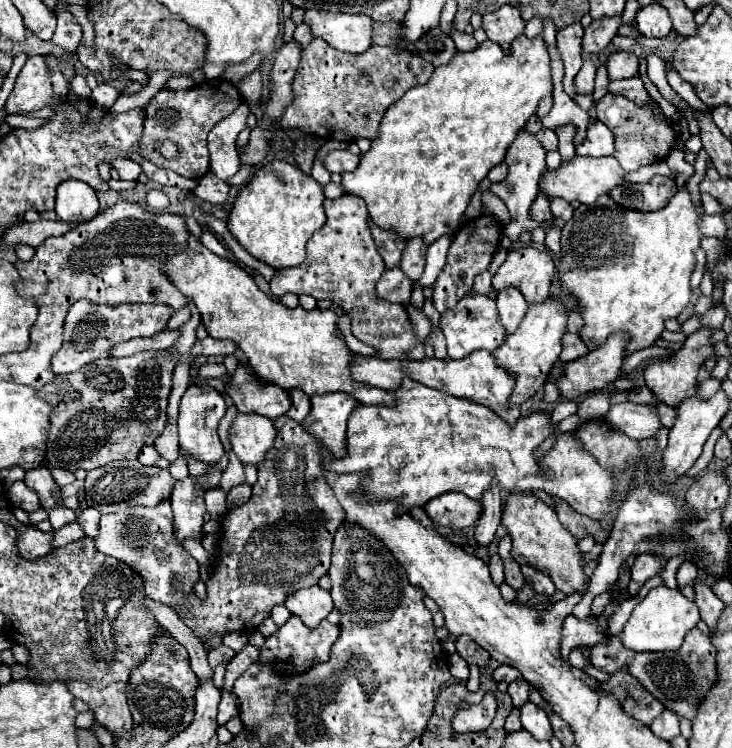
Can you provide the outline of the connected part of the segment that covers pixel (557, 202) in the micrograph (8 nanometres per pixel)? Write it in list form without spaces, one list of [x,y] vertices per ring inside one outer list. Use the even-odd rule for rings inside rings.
[[[555,198],[550,201],[550,208],[552,214],[560,217],[565,222],[569,221],[573,217],[574,208],[571,204],[562,198]]]

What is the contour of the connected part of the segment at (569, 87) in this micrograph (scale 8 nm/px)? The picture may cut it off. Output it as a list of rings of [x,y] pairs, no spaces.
[[[579,22],[569,24],[565,30],[557,32],[557,48],[559,48],[563,64],[565,64],[563,88],[571,98],[575,98],[575,94],[577,94],[575,88],[573,88],[573,78],[579,72],[579,66],[583,62],[581,38],[583,38],[583,26]]]

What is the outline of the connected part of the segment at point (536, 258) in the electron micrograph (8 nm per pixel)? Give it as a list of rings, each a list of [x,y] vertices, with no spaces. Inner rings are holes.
[[[521,246],[521,248],[515,248],[509,252],[507,260],[501,264],[499,272],[493,276],[493,288],[495,288],[495,292],[499,292],[511,284],[523,292],[527,302],[539,302],[539,300],[547,298],[547,290],[551,288],[551,282],[555,280],[555,276],[557,276],[557,266],[547,248],[533,248],[533,246],[523,248]]]

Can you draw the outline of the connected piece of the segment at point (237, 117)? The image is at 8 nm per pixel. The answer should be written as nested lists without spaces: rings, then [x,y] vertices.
[[[243,102],[231,116],[223,118],[215,128],[209,132],[209,152],[211,152],[211,172],[227,182],[231,176],[237,174],[241,160],[235,148],[239,132],[247,126],[249,106]]]

